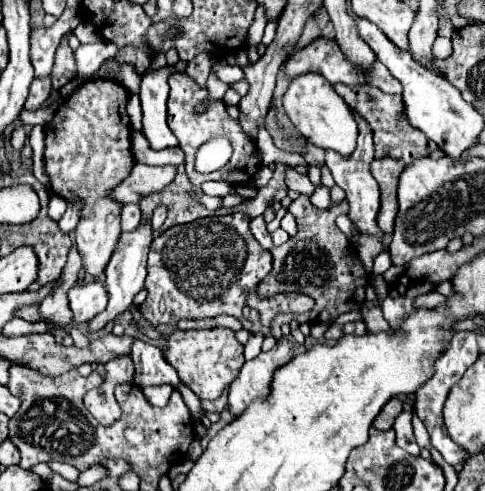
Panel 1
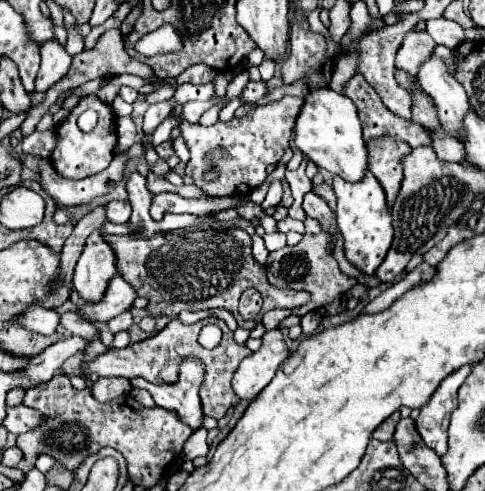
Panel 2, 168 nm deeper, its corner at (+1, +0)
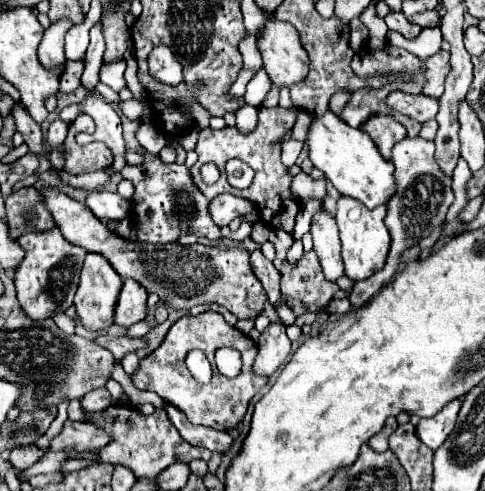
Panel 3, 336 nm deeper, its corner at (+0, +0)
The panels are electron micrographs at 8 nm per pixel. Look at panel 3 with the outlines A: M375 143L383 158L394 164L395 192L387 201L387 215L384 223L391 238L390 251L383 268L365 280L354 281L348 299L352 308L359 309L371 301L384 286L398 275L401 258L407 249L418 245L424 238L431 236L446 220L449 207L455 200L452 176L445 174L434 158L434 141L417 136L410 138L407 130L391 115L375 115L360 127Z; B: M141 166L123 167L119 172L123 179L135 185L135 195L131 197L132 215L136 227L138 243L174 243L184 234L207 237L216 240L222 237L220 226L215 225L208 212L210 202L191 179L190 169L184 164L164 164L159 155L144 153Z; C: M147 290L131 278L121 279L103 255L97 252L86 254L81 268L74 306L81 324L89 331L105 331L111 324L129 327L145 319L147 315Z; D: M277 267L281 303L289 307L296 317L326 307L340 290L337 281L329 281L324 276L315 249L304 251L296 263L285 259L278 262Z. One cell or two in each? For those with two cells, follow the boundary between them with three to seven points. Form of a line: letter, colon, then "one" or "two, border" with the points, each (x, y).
A: two, border (407, 137), (401, 139), (391, 149), (390, 161)
B: one
C: two, border (124, 279), (114, 305), (114, 322)
D: one

